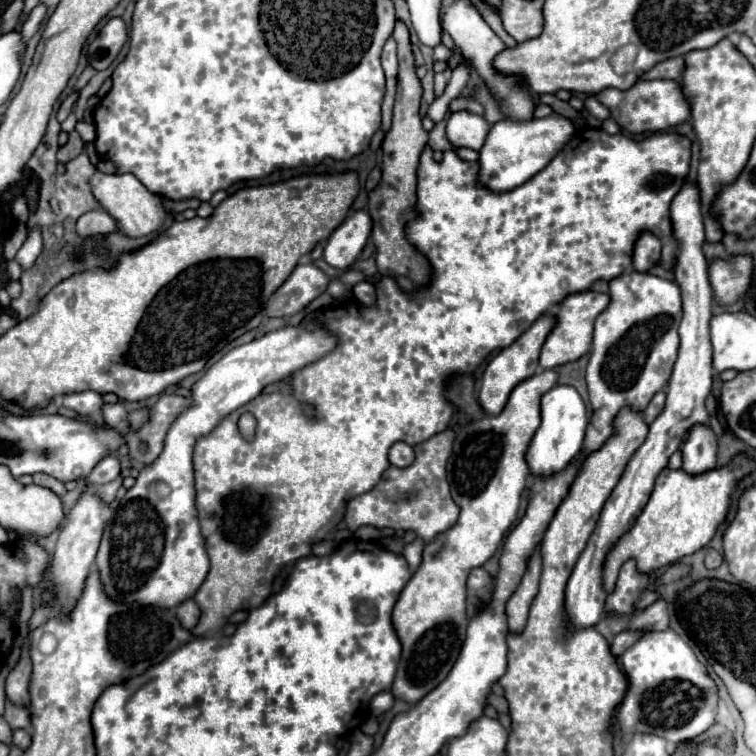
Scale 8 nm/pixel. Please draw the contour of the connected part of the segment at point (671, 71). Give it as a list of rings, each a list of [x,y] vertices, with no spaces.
[[[683,57],[677,59],[667,59],[657,63],[653,69],[649,69],[647,73],[641,75],[643,81],[651,81],[651,79],[679,79],[683,71]]]

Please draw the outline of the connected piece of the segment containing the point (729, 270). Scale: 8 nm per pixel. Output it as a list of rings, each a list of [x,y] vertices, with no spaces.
[[[745,255],[731,257],[729,261],[717,261],[709,265],[709,281],[713,283],[715,299],[721,305],[735,303],[749,287],[753,261]]]

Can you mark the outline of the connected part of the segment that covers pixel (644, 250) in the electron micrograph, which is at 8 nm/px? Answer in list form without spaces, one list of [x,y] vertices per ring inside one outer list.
[[[643,231],[633,247],[633,269],[645,273],[653,269],[661,259],[661,239],[651,231]]]

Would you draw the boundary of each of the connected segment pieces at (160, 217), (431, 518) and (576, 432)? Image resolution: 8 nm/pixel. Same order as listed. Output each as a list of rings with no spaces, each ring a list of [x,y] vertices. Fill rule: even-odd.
[[[95,171],[89,183],[91,183],[93,197],[115,219],[117,231],[121,231],[123,235],[137,239],[137,237],[151,235],[151,233],[159,231],[163,227],[167,211],[163,209],[161,197],[151,193],[151,191],[147,191],[143,187],[143,183],[135,175],[129,175],[129,173],[125,173],[125,175],[107,175],[107,173]]]
[[[445,429],[431,439],[415,445],[415,461],[413,465],[399,469],[389,467],[381,481],[367,493],[353,497],[347,503],[345,523],[351,531],[357,531],[361,525],[373,525],[373,527],[389,527],[389,529],[403,529],[403,531],[415,531],[425,543],[433,539],[433,535],[447,531],[457,521],[457,505],[453,503],[449,495],[449,483],[445,465],[449,459],[449,451],[453,445],[455,433],[453,429]]]
[[[555,385],[553,389],[549,389],[541,399],[541,425],[533,435],[525,455],[529,473],[533,477],[549,477],[553,473],[563,471],[581,451],[587,425],[589,425],[587,409],[575,387]]]

